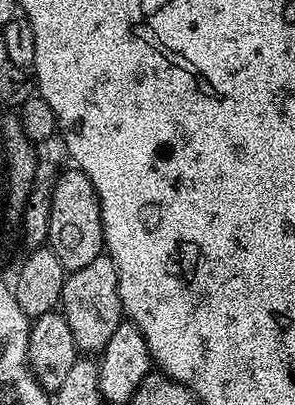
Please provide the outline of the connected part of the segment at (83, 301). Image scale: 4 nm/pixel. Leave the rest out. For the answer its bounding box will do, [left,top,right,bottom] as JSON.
[59,254,123,354]

